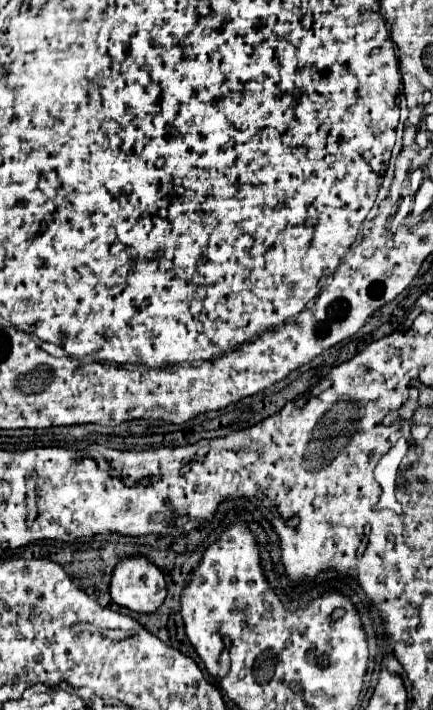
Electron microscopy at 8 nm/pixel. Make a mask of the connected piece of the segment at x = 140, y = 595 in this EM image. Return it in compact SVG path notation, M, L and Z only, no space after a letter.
M143 556L121 560L113 572L109 590L119 606L141 614L155 612L167 596L161 570Z

